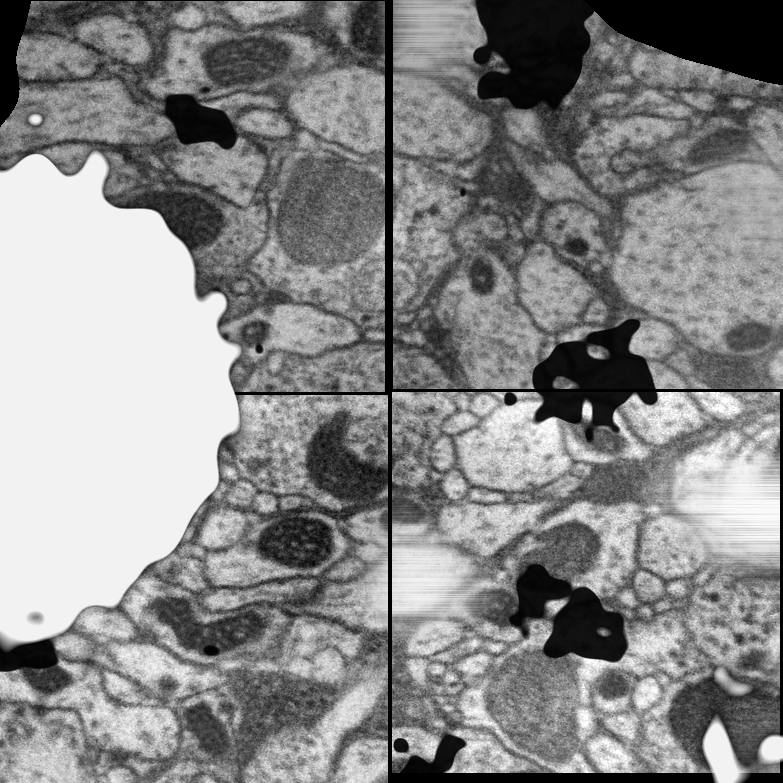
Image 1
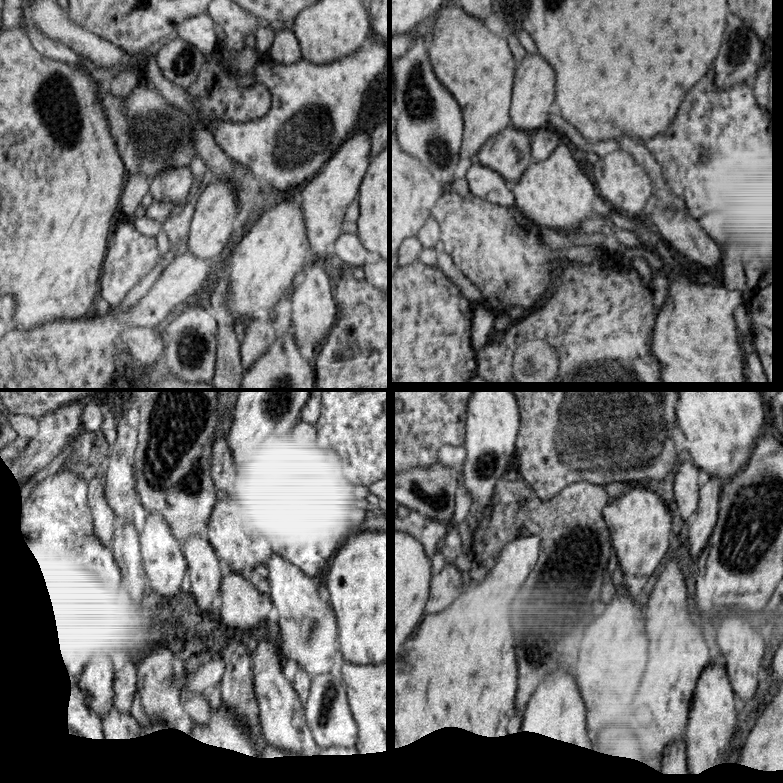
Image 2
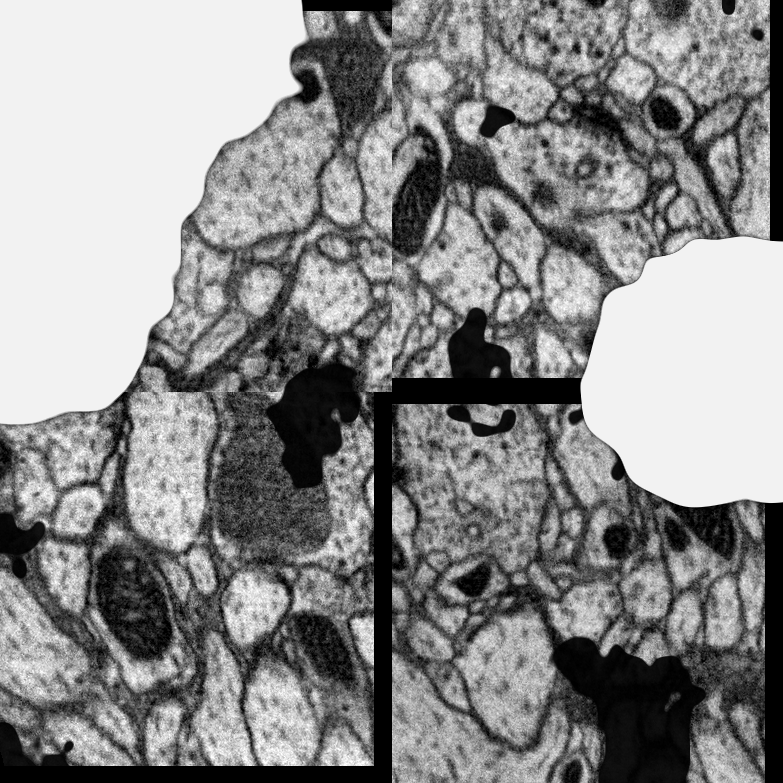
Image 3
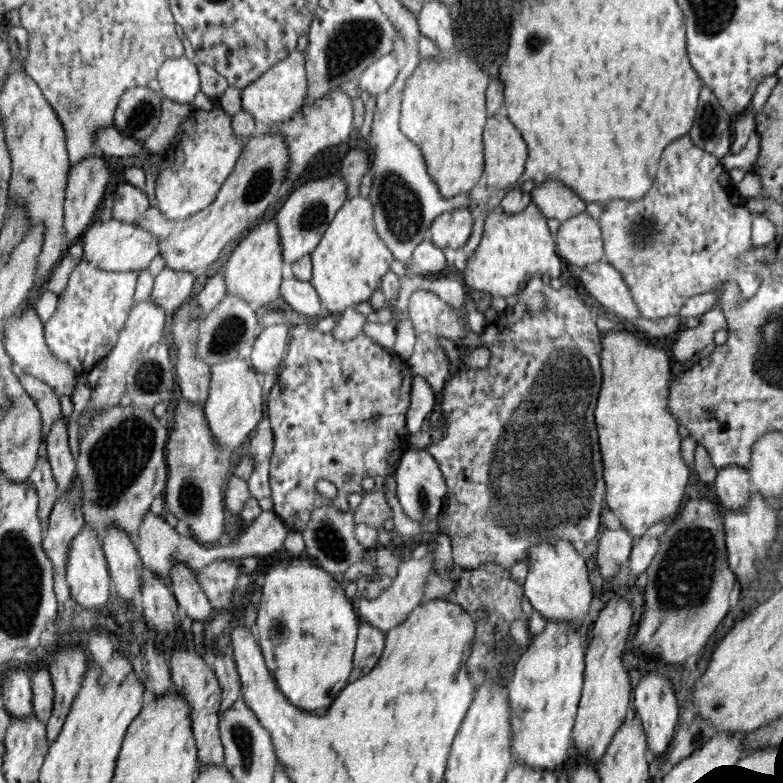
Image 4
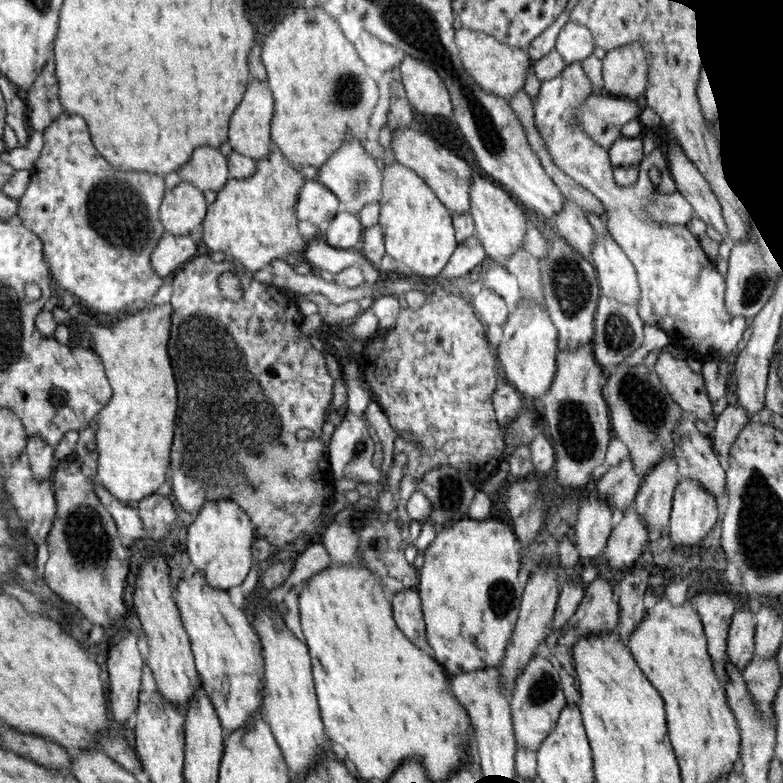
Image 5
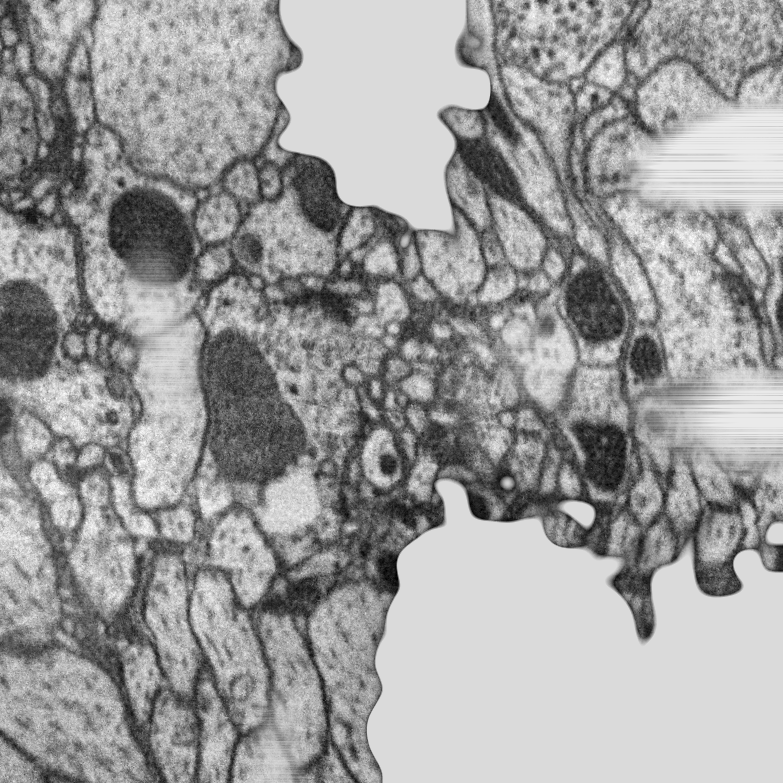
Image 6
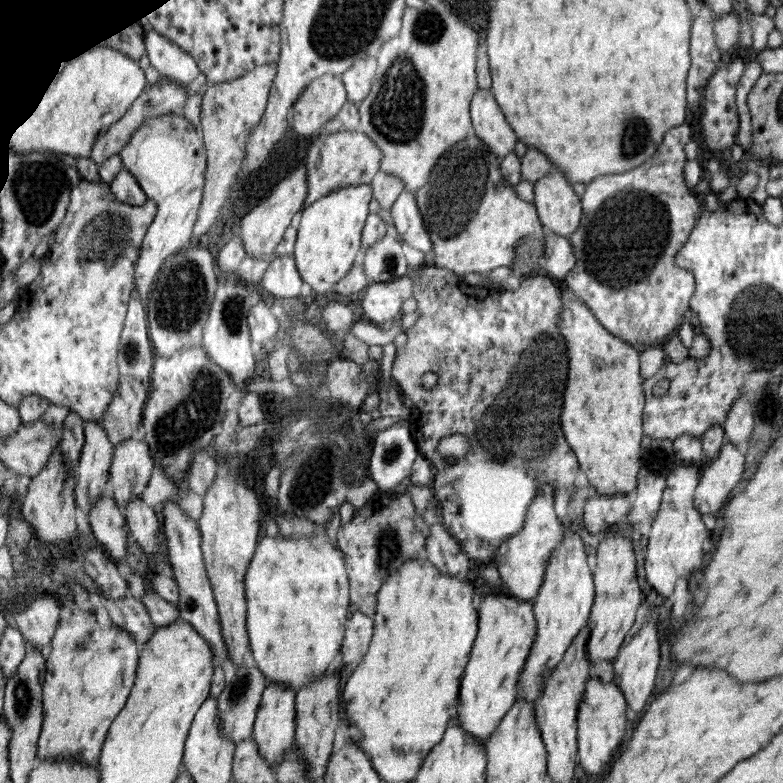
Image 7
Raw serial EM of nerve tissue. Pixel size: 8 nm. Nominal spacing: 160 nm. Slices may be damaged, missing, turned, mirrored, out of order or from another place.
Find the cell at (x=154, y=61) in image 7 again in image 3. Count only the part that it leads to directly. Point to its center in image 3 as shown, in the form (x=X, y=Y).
(x=635, y=79)

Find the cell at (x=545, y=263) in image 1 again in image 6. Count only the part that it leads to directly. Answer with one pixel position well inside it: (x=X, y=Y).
(x=298, y=234)

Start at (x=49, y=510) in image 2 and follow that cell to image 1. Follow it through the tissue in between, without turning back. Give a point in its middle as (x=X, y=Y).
(x=42, y=680)

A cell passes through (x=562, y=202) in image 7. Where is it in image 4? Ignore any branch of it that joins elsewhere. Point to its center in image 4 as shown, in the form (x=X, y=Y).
(x=579, y=241)

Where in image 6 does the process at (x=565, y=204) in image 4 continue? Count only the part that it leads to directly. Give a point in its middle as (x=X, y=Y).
(x=243, y=180)

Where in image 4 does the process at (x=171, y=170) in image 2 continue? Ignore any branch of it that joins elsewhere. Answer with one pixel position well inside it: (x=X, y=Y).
(x=129, y=203)

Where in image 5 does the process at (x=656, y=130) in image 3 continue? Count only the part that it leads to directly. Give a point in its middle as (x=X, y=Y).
(x=626, y=75)

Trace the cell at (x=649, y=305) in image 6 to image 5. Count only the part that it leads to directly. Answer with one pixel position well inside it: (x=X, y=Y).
(x=617, y=277)

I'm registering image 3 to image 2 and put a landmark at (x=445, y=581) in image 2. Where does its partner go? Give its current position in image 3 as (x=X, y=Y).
(x=444, y=682)

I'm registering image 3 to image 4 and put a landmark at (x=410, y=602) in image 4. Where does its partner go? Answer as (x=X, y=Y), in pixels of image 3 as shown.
(x=412, y=634)

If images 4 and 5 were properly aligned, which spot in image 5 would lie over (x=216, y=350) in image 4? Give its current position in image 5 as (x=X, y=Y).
(x=544, y=314)

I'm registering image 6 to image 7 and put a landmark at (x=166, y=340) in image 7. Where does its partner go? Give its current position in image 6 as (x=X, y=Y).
(x=616, y=340)

